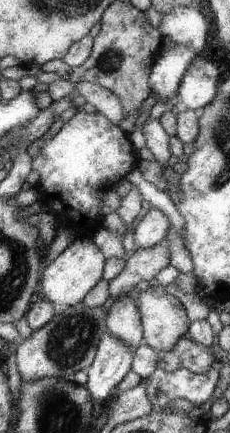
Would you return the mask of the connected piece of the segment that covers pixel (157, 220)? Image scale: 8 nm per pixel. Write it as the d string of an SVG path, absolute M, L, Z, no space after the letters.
M149 209L141 215L141 219L135 223L133 233L133 241L137 249L149 249L157 243L161 243L167 235L169 235L169 221L167 217L159 211L159 209Z

